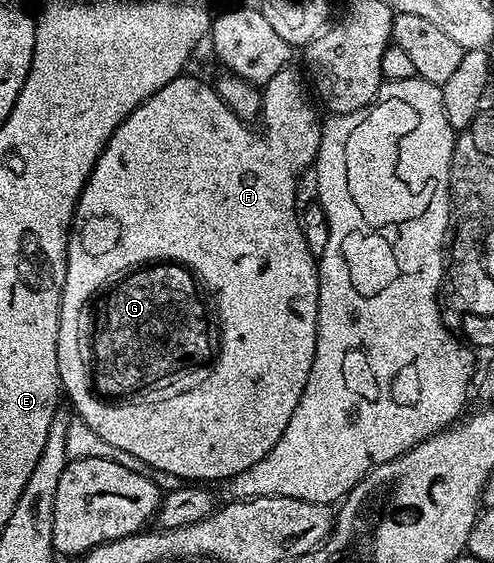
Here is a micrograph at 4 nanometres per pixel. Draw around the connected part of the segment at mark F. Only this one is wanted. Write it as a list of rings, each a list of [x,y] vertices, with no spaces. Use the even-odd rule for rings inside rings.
[[[288,66],[282,68],[262,89],[263,93],[263,111],[261,121],[263,120],[263,133],[254,132],[252,125],[248,121],[237,118],[225,102],[215,92],[210,83],[198,80],[195,76],[184,74],[179,76],[173,82],[161,86],[157,94],[153,94],[133,114],[129,114],[113,130],[109,142],[101,150],[85,186],[81,190],[79,205],[75,208],[75,220],[77,227],[67,237],[67,265],[65,266],[65,286],[61,290],[61,304],[67,304],[69,296],[75,298],[75,304],[85,304],[87,296],[95,287],[104,281],[109,282],[117,270],[125,266],[134,264],[139,260],[148,260],[151,256],[180,256],[187,260],[187,264],[195,264],[207,280],[211,280],[211,288],[219,292],[217,298],[218,308],[222,308],[225,319],[225,349],[221,354],[221,359],[205,375],[205,383],[188,396],[175,396],[175,400],[167,400],[167,404],[145,404],[144,408],[134,408],[125,406],[123,408],[107,408],[107,404],[99,404],[95,396],[91,396],[91,386],[86,381],[88,370],[85,370],[77,362],[77,372],[79,372],[79,382],[83,386],[83,396],[77,396],[77,402],[72,402],[70,407],[74,415],[86,422],[93,428],[94,433],[100,438],[105,438],[112,446],[125,450],[125,454],[132,461],[140,460],[143,464],[148,464],[151,468],[156,468],[159,472],[168,472],[171,476],[180,476],[183,482],[222,482],[228,480],[231,476],[241,474],[249,470],[285,434],[285,426],[289,426],[289,418],[293,410],[297,410],[301,394],[305,390],[305,382],[309,378],[309,370],[313,366],[313,354],[315,353],[315,335],[317,334],[317,314],[319,313],[319,265],[316,256],[311,253],[309,246],[305,246],[305,234],[299,225],[300,209],[295,208],[295,187],[299,184],[299,175],[303,171],[310,169],[315,162],[315,155],[321,146],[321,134],[323,126],[321,123],[320,109],[309,91],[308,81],[304,73],[298,67]]]

